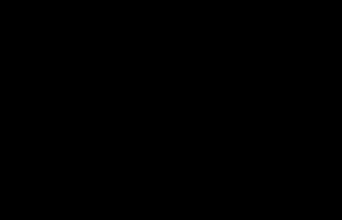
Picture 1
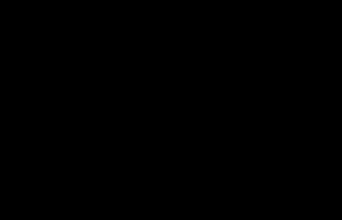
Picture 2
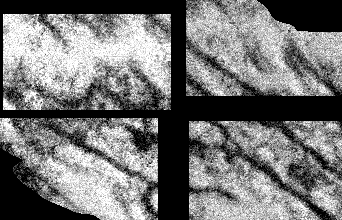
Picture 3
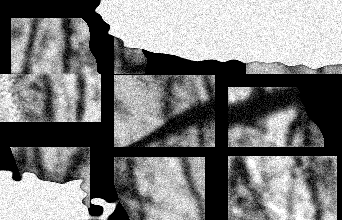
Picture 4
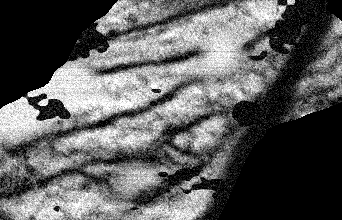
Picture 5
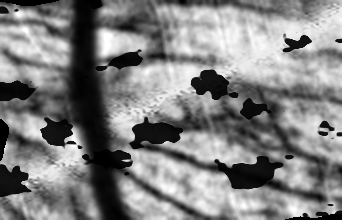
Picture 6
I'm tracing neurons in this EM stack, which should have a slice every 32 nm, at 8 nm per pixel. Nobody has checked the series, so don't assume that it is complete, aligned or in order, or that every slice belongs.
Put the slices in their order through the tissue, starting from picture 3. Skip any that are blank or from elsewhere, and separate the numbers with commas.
3, 4, 5, 6

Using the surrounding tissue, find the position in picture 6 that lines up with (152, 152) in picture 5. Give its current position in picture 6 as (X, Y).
(209, 121)

